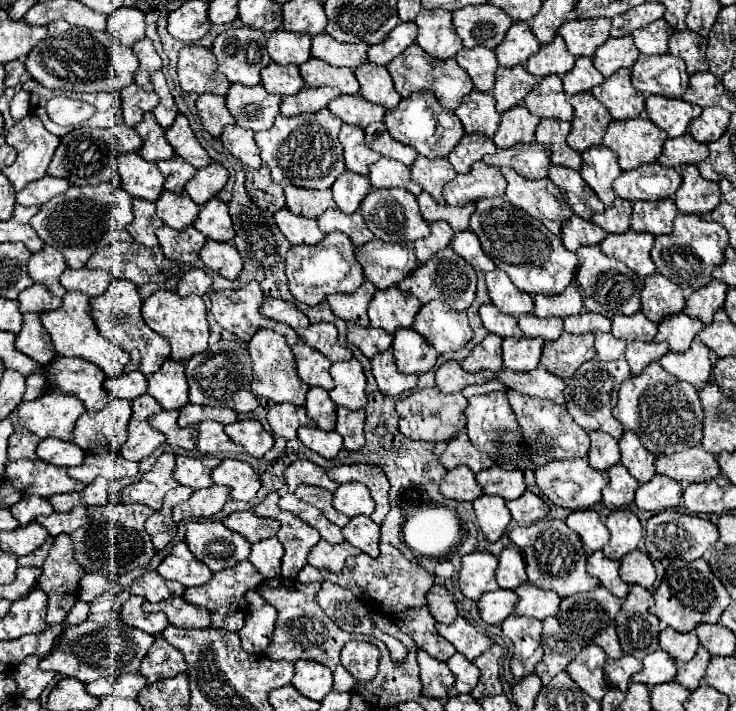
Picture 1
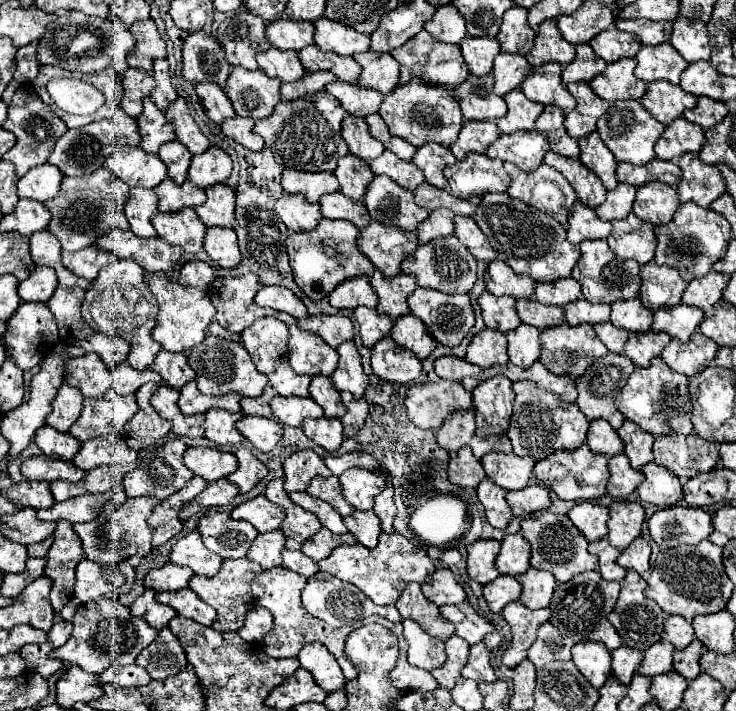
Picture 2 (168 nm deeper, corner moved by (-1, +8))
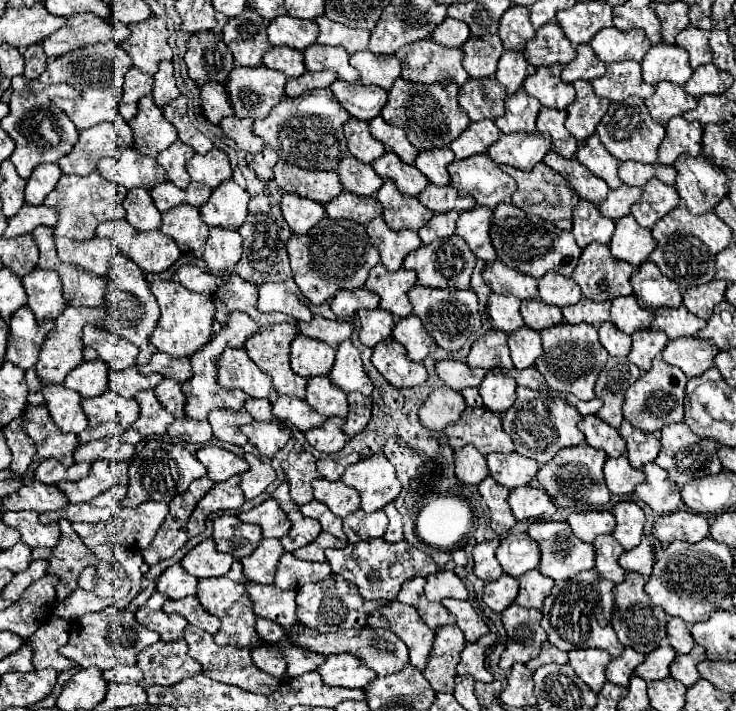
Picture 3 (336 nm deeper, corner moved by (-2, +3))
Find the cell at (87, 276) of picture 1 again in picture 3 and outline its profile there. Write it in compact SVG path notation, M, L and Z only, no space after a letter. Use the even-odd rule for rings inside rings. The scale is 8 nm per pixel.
M56 237L56 251L58 257L66 263L74 263L94 275L108 275L108 261L114 255L114 245L110 239L102 237L94 237L82 243Z

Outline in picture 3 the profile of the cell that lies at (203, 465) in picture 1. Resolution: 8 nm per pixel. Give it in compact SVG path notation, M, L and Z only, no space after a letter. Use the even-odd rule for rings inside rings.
M202 447L196 457L204 467L208 469L208 477L212 481L226 481L232 475L240 475L248 469L248 463L244 457L234 455L228 449L222 447Z

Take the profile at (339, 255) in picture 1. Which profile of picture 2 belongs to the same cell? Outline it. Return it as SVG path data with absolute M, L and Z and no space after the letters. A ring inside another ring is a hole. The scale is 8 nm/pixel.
M321 218L319 226L311 232L291 234L287 238L287 254L291 260L291 270L295 276L295 284L311 298L321 300L331 294L331 290L343 280L357 276L371 276L375 266L359 252L357 248L359 228L347 220L325 220Z

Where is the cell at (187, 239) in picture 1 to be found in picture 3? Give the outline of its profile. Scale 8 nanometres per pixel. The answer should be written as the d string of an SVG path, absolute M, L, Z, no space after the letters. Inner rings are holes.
M184 203L162 213L160 231L164 235L170 235L178 243L182 255L202 257L208 239L208 225L200 219L196 207Z

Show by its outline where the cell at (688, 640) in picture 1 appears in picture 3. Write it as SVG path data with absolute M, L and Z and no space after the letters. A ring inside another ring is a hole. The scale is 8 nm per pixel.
M672 617L668 621L666 637L676 653L690 653L690 649L694 645L694 639L690 635L690 625L686 625L680 617Z

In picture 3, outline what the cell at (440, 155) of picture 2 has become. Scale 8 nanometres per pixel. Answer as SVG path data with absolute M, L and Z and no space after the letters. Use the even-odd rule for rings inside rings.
M440 147L440 149L424 149L418 153L414 165L428 177L430 183L434 185L450 185L448 179L448 163L454 161L454 151L450 147Z

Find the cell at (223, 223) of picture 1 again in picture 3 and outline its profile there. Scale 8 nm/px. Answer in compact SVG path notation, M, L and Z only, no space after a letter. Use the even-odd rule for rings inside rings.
M232 179L218 185L210 199L200 207L202 221L208 227L224 227L224 229L240 229L248 215L250 195L246 189L238 187Z

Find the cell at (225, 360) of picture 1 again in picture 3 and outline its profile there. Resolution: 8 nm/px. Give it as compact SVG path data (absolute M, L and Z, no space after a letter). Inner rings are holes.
M226 349L218 359L218 383L226 389L242 389L246 395L262 399L272 391L272 379L248 359L244 349Z

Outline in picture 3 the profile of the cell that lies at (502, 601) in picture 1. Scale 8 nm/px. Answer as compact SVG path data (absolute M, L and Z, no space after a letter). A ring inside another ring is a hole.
M506 573L500 579L484 585L484 603L496 613L502 613L506 607L510 607L516 595L518 595L518 579Z

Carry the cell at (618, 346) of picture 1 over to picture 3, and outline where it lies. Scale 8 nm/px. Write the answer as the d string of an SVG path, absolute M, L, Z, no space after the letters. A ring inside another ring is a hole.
M610 321L600 325L598 335L600 335L600 343L610 353L610 357L628 357L632 345L630 335L618 331L618 327L614 327Z

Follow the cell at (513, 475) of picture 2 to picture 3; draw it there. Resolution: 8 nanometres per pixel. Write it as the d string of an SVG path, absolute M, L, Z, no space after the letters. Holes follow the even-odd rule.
M490 453L486 459L494 481L508 489L528 485L538 471L538 463L534 459L522 457L518 453Z

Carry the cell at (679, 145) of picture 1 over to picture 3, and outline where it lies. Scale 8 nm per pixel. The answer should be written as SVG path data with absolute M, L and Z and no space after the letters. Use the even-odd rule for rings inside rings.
M674 117L666 125L666 137L658 147L658 163L672 165L678 155L698 155L702 147L702 123Z

